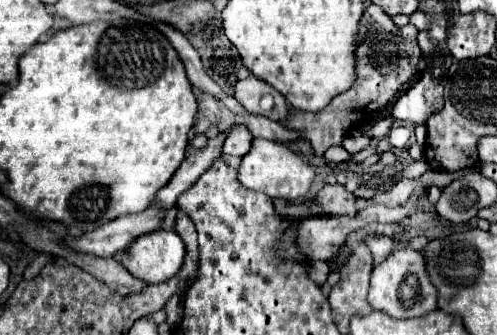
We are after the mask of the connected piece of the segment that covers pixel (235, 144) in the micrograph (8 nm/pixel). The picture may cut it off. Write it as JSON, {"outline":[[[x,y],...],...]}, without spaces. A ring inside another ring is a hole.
{"outline":[[[234,125],[228,135],[226,135],[226,141],[224,141],[224,147],[222,151],[228,153],[228,155],[238,155],[238,157],[244,157],[248,151],[250,151],[250,145],[252,145],[252,133],[248,131],[248,127],[244,125]]]}

